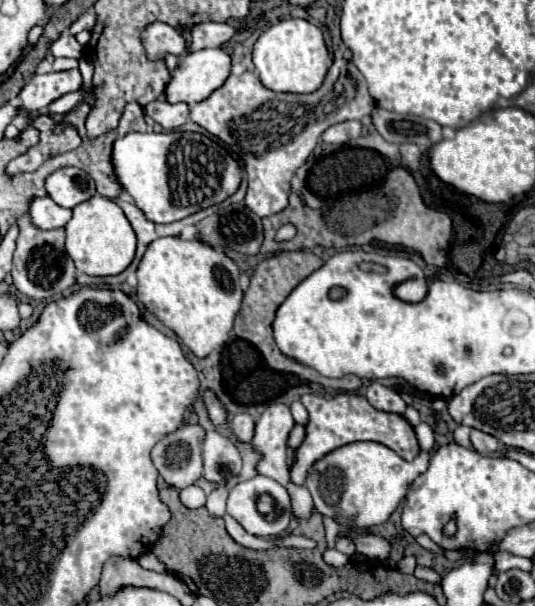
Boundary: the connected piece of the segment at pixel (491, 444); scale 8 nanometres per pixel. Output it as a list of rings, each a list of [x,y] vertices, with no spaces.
[[[470,429],[470,439],[472,439],[472,445],[478,453],[484,453],[484,455],[494,455],[498,451],[498,445],[500,441],[480,429]]]

